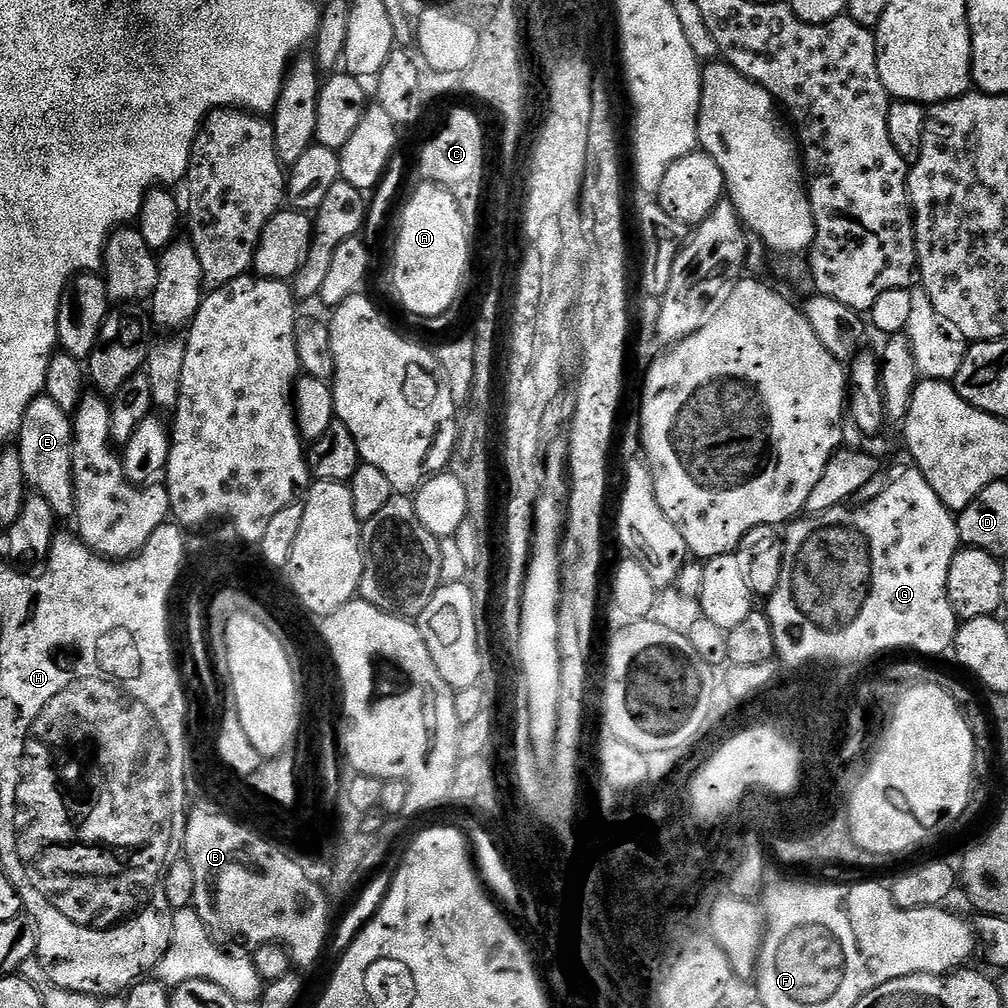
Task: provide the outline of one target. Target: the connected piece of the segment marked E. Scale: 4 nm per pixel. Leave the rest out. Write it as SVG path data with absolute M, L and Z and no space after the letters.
M46 395L36 396L23 415L22 426L16 439L16 447L22 463L23 476L29 487L48 502L59 519L71 519L75 515L76 500L73 497L73 434L72 418Z

